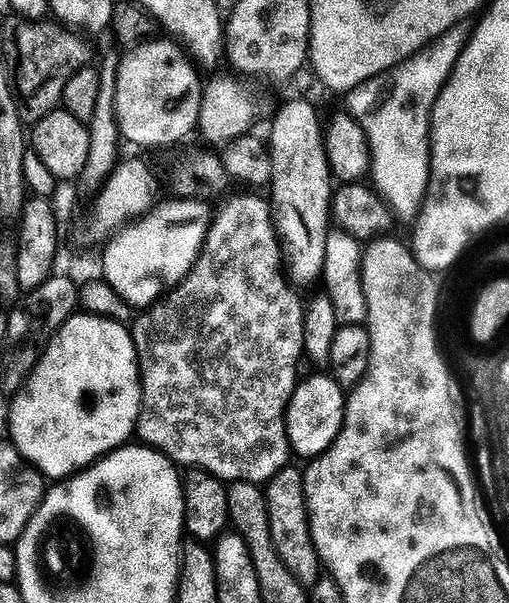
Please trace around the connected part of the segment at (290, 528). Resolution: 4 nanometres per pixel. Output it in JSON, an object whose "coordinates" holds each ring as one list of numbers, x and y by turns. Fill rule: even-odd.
{"coordinates":[[294,463,287,464,286,468,281,469,271,481,265,482,264,492,266,506,268,507,268,519,271,521,271,541,274,544,275,551,278,553,278,558,283,561,286,570,301,585,305,587,314,586,319,577,323,576,324,566,314,546,314,536,310,534,310,513,306,509,306,479,303,470,301,468,297,469]]}

